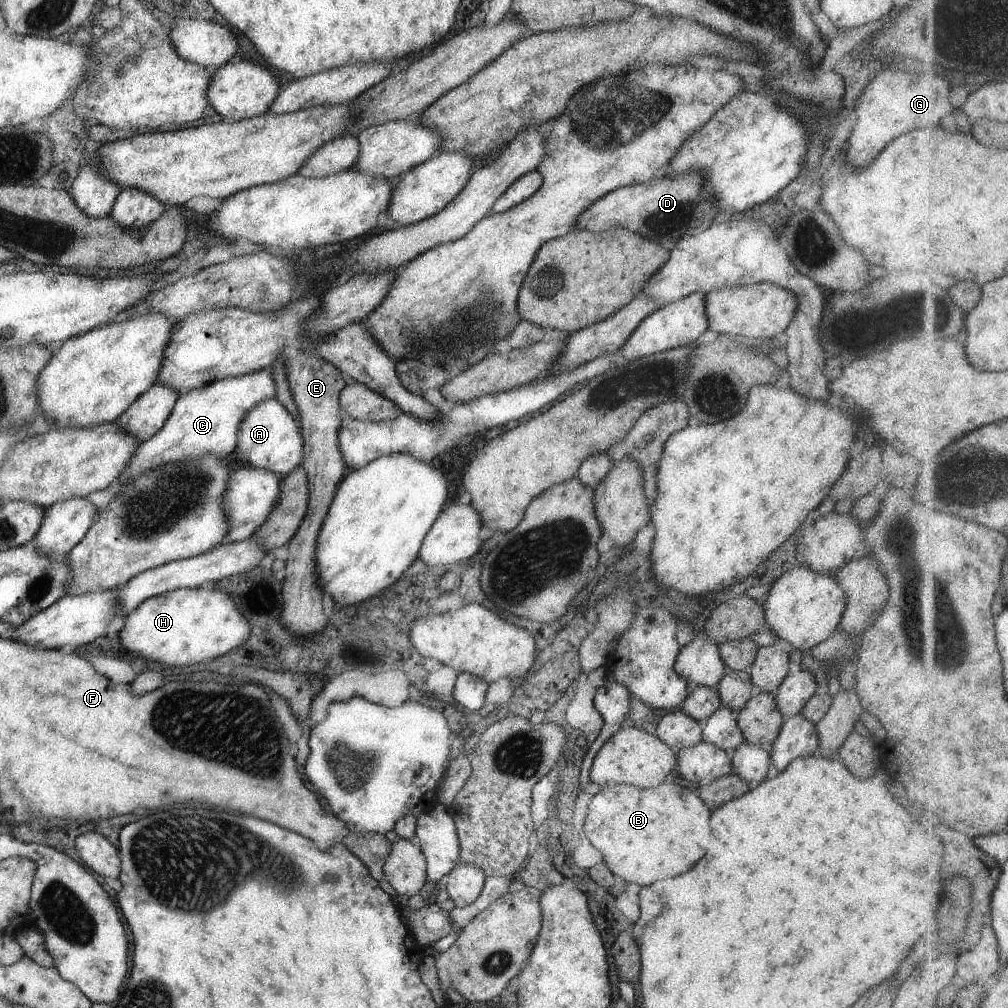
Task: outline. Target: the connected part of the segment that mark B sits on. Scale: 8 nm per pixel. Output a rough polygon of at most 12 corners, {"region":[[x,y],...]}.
{"region":[[693,787],[599,789],[576,828],[626,884],[705,854]]}

